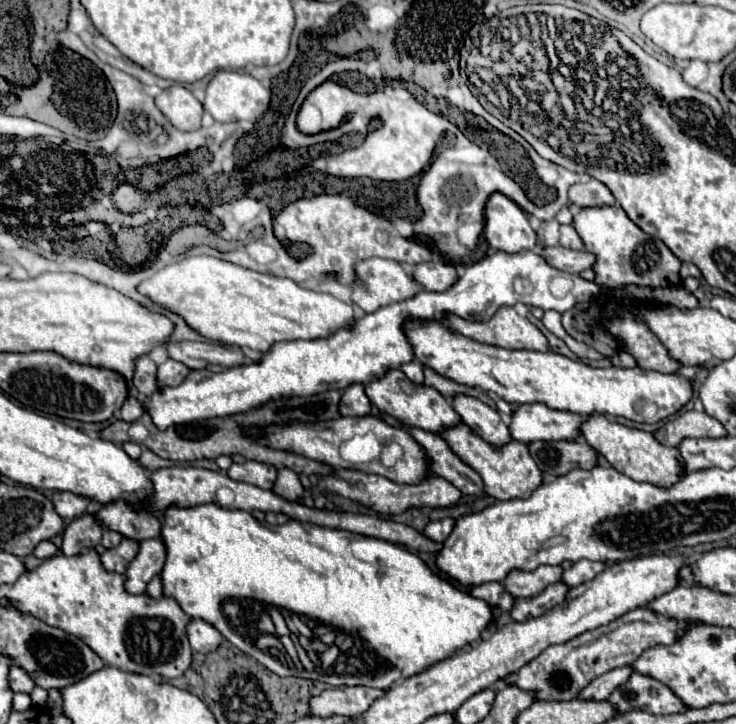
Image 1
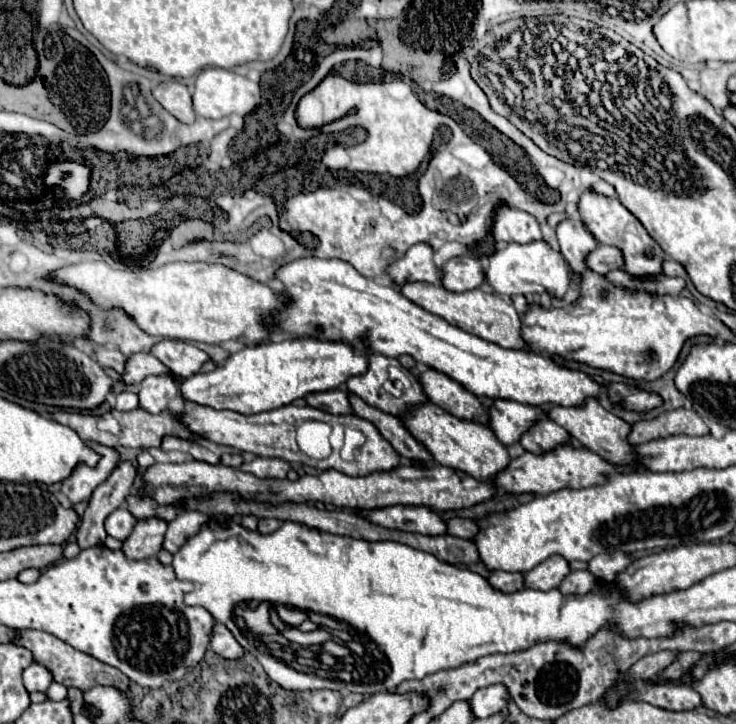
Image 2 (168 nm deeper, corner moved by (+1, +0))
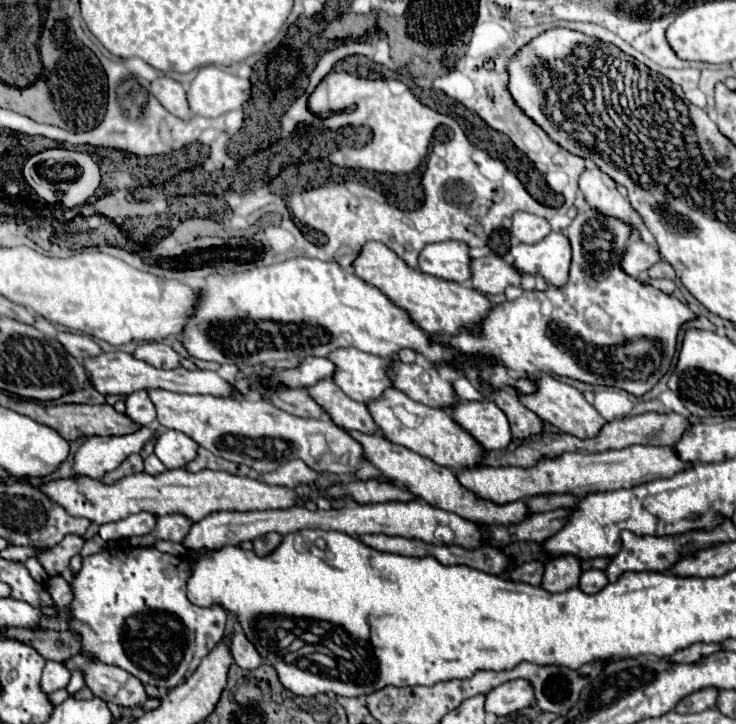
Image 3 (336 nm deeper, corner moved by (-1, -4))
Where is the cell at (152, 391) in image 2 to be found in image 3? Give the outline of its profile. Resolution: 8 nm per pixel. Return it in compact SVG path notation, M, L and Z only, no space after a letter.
M139 390L139 392L129 394L125 398L125 404L127 404L127 416L143 426L149 426L157 418L155 406L151 404L147 390Z

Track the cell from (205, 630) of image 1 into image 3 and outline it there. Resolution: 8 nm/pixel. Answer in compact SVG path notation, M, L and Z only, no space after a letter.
M235 630L231 636L231 656L239 668L255 670L257 666L261 666L261 656L241 630Z

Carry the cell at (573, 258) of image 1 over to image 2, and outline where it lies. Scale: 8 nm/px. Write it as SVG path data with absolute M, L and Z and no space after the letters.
M599 246L587 256L587 264L599 274L607 274L611 270L623 268L623 252L615 246Z

